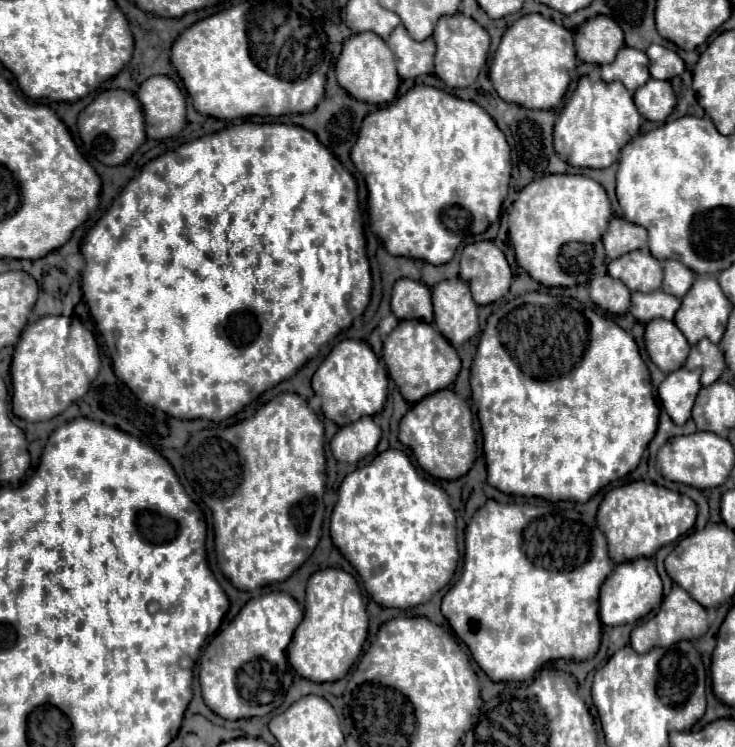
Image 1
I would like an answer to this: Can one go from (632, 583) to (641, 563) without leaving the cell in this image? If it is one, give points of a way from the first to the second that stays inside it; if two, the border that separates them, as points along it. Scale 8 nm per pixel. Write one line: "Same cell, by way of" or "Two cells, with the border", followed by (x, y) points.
Same cell, by way of (633, 580)

